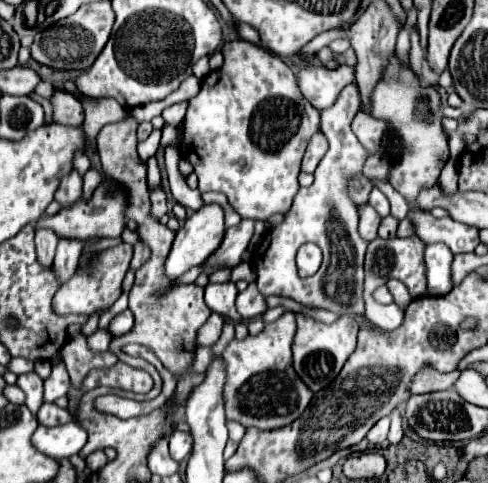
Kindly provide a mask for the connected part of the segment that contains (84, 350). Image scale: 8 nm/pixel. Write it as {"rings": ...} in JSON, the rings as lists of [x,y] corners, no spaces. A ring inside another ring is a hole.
{"rings":[[[77,330],[73,332],[73,336],[69,336],[67,344],[61,350],[61,358],[71,376],[73,386],[79,386],[79,382],[83,382],[87,370],[93,370],[99,366],[113,366],[117,362],[117,356],[109,350],[93,352],[87,344],[87,336],[83,334],[83,330]]]}

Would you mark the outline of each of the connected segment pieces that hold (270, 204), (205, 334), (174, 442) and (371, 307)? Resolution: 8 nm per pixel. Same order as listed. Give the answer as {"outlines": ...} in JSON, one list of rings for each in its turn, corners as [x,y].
{"outlines":[[[[245,40],[229,42],[221,48],[225,62],[219,70],[201,80],[201,90],[189,100],[189,110],[183,122],[181,156],[193,164],[199,178],[199,192],[223,192],[229,204],[241,218],[269,220],[275,214],[285,214],[299,190],[299,170],[305,148],[315,132],[319,132],[321,112],[311,106],[299,92],[295,74],[275,54]]],[[[213,312],[207,320],[207,324],[199,330],[199,346],[207,346],[207,344],[215,344],[221,336],[221,326],[223,326],[223,316]]],[[[173,432],[171,438],[169,438],[169,452],[171,452],[171,458],[181,462],[183,458],[187,458],[193,450],[193,438],[189,432]]],[[[373,296],[369,300],[365,300],[365,316],[383,330],[395,330],[401,324],[399,306],[395,306],[395,304],[381,306],[373,300]]]]}

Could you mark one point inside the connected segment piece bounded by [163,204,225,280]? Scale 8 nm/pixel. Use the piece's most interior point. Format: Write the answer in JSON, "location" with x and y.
{"location":[200,235]}

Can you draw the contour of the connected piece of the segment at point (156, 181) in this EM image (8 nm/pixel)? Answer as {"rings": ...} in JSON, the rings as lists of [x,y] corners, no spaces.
{"rings":[[[155,158],[147,160],[147,184],[149,184],[151,190],[161,184],[161,176],[159,176],[159,168],[157,168],[157,160]]]}

